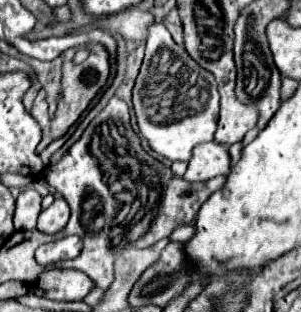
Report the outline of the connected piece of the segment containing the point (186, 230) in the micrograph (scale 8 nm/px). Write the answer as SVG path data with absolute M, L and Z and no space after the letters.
M183 225L183 227L177 227L177 229L169 235L169 241L183 243L185 239L191 239L191 233L193 233L193 225Z

